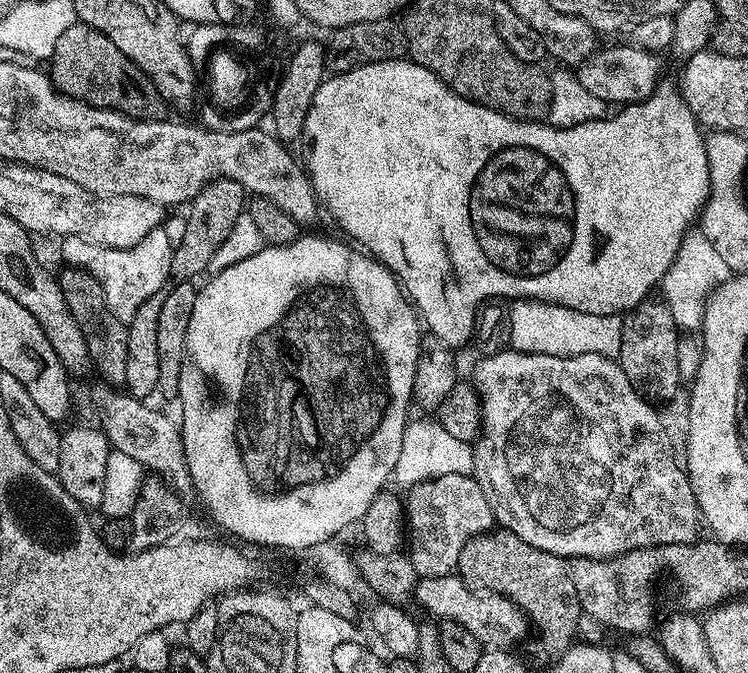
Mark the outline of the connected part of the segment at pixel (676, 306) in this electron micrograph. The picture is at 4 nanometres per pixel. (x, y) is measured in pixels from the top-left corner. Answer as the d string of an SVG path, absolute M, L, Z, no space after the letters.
M700 230L689 231L662 281L662 299L670 314L674 316L677 329L688 334L695 333L704 323L704 311L709 295L715 288L726 283L732 275L730 267L726 266L714 246L704 237L704 233Z

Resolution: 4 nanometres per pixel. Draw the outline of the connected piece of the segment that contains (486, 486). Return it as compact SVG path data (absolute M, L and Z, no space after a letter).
M505 350L490 356L483 356L476 360L475 373L471 375L471 383L475 385L478 381L486 380L486 386L474 386L476 393L480 395L480 405L482 406L482 418L484 419L484 427L480 434L480 439L475 441L474 451L472 454L472 472L474 479L480 484L482 494L486 494L486 502L490 502L494 509L494 520L501 529L513 532L518 538L522 538L522 542L530 542L530 546L534 546L538 550L546 550L555 556L565 558L575 558L577 556L595 556L603 558L605 556L617 556L623 552L629 552L635 548L653 548L654 546L662 546L663 544L691 544L697 539L696 527L701 527L702 517L699 508L696 506L696 499L692 493L692 483L688 480L687 471L676 461L674 453L668 449L668 436L664 433L664 424L660 421L660 416L655 412L653 405L641 393L636 391L634 385L630 382L630 378L626 378L626 374L620 369L619 363L611 356L603 356L602 354L578 354L577 356L551 356L550 354L530 354L529 352L518 352L515 350Z

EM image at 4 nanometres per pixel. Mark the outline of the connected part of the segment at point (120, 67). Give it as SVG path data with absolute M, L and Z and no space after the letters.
M77 22L63 31L57 40L50 65L52 65L50 79L57 92L73 96L75 100L81 100L84 104L95 108L108 108L112 112L129 116L132 120L163 120L169 115L169 105L162 98L162 94L158 94L154 82L150 82L150 78L146 78L146 74L142 74L142 70L138 70L138 66L130 62L126 54L122 54L122 50L118 50L118 46L110 42L110 38L106 38L106 34L94 30L88 24Z

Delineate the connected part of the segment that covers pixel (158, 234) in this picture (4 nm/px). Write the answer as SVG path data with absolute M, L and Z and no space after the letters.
M164 226L152 228L146 238L142 238L133 248L107 248L86 242L77 236L65 236L59 241L60 252L64 255L65 265L82 268L98 278L106 306L110 306L110 314L127 325L134 314L138 314L138 306L142 306L146 298L160 296L169 283L174 240L173 237L168 237L166 229Z

